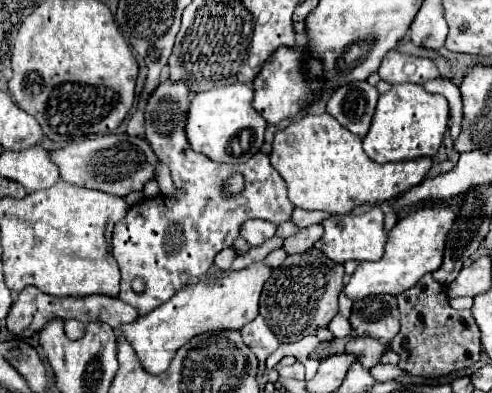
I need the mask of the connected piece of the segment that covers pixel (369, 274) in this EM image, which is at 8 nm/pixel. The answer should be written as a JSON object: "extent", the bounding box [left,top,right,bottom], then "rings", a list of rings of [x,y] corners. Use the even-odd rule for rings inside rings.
{"extent":[343,206,457,300],"rings":[[[425,206],[419,208],[405,218],[401,218],[395,228],[389,232],[389,240],[385,246],[385,254],[377,262],[359,262],[357,270],[353,272],[351,280],[345,284],[343,292],[349,300],[359,300],[373,294],[401,294],[413,288],[423,274],[435,272],[441,266],[443,250],[445,250],[445,236],[457,216],[457,208],[449,206]]]}

